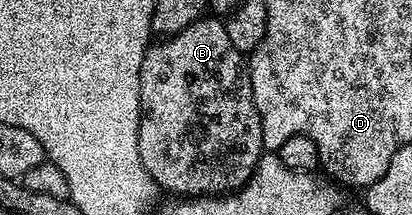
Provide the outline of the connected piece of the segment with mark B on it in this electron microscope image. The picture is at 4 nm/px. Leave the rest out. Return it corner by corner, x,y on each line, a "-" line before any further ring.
203,17
192,25
180,29
175,35
151,42
146,48
146,56
140,65
140,125
138,126
138,144
140,145
140,161
150,178
163,192
171,191
174,197
201,197
203,195
221,195
233,193
243,187
254,175
258,162
264,157
262,146
262,130
260,129
260,113
256,113
256,101
252,97
252,85
247,60
243,52
232,45
226,32
225,22
221,18
209,19

